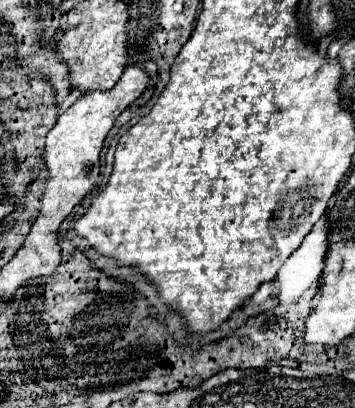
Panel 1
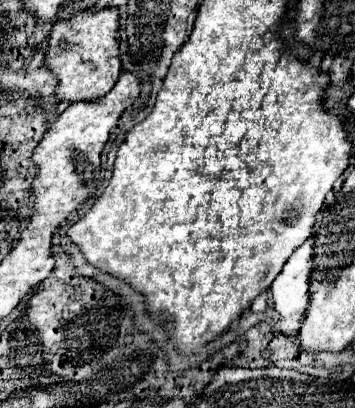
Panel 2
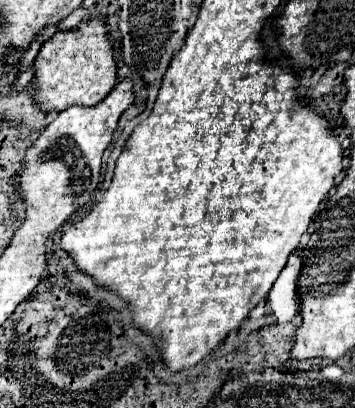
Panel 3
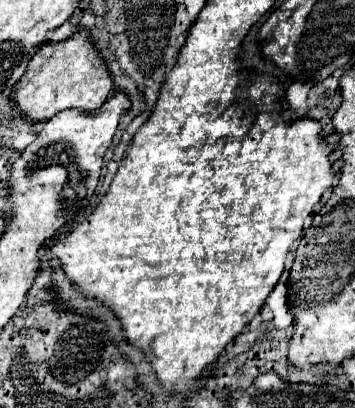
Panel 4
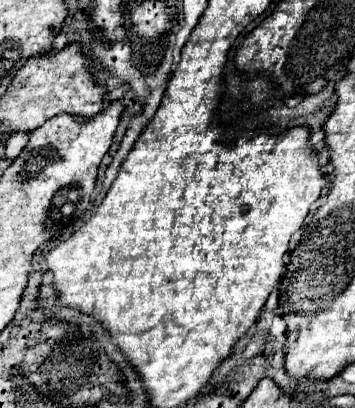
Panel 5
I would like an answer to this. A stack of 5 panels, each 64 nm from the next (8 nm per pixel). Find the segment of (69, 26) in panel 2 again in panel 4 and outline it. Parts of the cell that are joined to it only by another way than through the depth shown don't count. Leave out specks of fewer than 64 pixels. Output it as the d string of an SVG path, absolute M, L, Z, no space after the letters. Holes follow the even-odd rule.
M76 32L64 42L46 42L32 56L26 72L22 74L16 90L12 92L12 108L24 114L32 122L50 120L54 114L66 108L80 112L98 110L112 92L112 80L108 70L102 66L102 58L96 48L88 42L86 32Z

